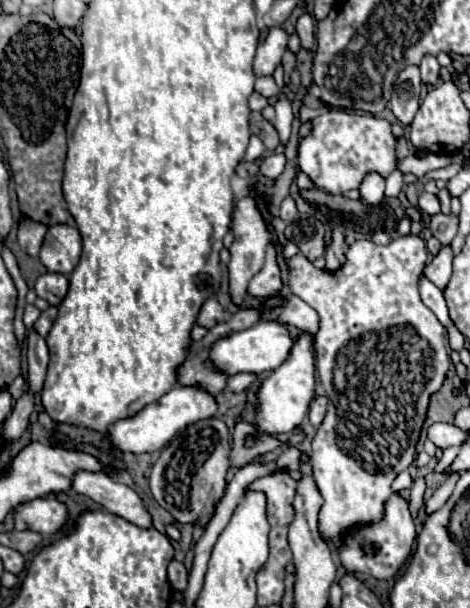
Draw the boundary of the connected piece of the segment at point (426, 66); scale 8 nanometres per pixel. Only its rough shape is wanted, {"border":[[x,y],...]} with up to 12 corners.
{"border":[[435,56],[421,60],[423,84],[437,84],[441,66]]}

